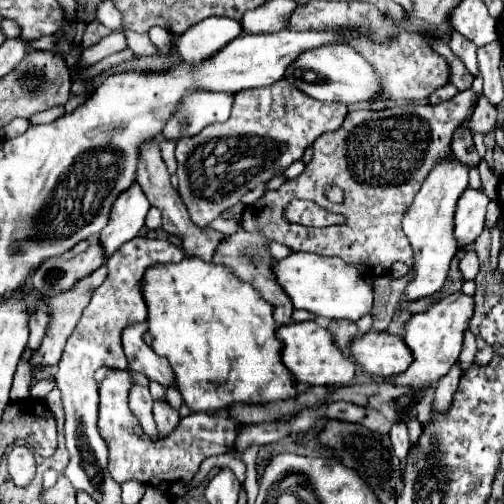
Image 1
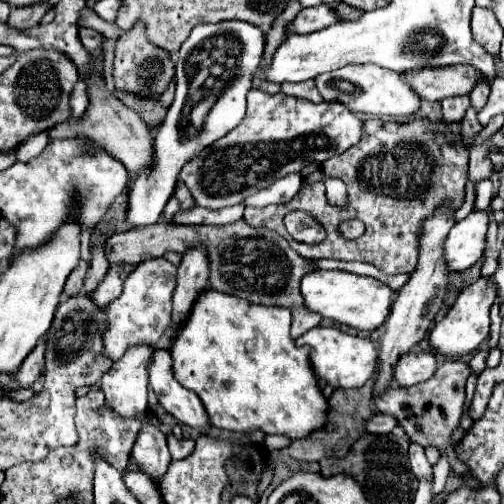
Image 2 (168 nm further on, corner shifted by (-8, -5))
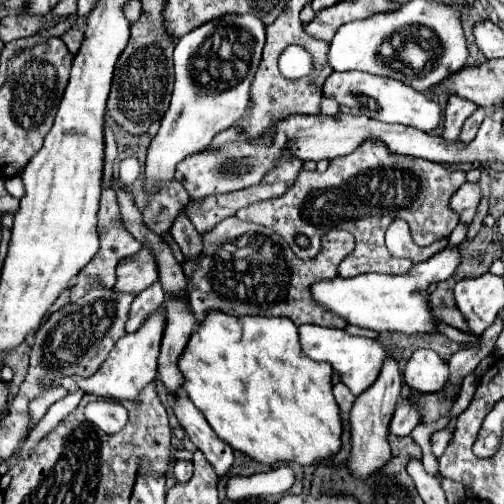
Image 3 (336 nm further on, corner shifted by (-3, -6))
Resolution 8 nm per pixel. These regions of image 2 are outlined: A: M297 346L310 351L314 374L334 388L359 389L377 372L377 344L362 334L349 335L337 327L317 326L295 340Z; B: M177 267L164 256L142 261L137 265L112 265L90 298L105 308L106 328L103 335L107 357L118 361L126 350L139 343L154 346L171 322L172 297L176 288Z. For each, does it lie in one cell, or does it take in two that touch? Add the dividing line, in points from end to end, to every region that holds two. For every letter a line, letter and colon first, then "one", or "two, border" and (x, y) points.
A: one
B: two, border (135, 266), (124, 279), (119, 295), (105, 308)

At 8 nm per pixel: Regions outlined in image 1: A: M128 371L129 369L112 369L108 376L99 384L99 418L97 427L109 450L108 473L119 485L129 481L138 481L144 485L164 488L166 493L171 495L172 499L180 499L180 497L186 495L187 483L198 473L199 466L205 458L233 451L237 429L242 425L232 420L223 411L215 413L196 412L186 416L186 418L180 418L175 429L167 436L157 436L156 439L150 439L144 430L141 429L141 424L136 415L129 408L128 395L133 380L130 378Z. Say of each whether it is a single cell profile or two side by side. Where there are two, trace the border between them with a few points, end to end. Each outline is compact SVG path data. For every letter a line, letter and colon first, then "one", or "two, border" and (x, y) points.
A: one

